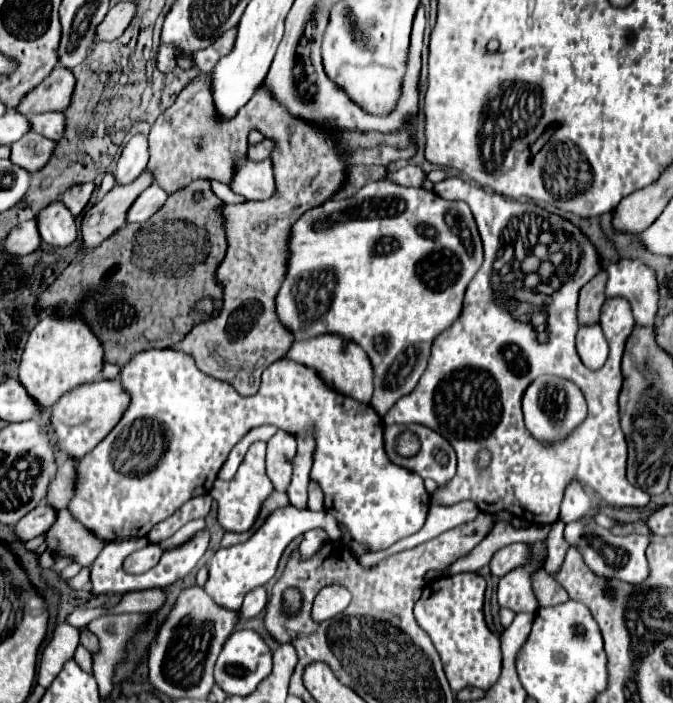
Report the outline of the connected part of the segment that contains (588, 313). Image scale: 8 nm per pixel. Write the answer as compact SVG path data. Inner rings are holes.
M601 270L581 288L579 310L577 310L579 324L599 322L599 310L605 302L605 284L607 284L607 272Z

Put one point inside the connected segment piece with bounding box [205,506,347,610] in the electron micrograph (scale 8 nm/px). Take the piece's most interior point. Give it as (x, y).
(234, 571)

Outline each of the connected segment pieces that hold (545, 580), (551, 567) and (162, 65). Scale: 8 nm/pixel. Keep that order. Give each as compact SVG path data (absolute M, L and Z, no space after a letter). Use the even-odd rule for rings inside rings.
M539 568L531 574L531 584L533 584L533 594L539 602L539 608L557 606L557 604L563 604L569 600L565 588L559 582L555 582L543 568Z
M557 520L551 528L551 534L547 538L547 560L545 560L545 570L549 574L555 574L555 570L559 570L561 562L563 562L563 556L569 548L569 544L563 540L563 528L565 524L561 520Z
M159 46L159 52L157 52L157 68L161 72L171 72L175 68L175 48L171 46Z

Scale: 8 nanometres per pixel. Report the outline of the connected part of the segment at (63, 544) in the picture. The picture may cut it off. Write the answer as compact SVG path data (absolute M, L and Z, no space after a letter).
M69 510L57 514L55 524L47 530L49 548L59 550L61 556L71 554L81 566L91 566L107 543L85 528Z

